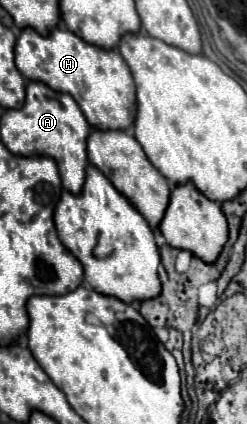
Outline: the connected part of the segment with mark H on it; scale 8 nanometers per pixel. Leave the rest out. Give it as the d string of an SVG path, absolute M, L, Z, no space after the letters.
M56 27L48 37L24 29L16 41L16 65L28 81L40 81L52 91L72 95L94 129L124 131L134 125L136 89L132 73L116 49L90 45L64 27Z

